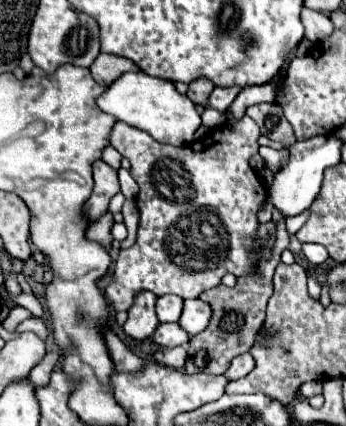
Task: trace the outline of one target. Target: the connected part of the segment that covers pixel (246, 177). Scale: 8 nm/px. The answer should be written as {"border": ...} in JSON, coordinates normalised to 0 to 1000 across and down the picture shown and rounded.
{"border":[[[656,261],[656,289],[639,303],[610,308],[581,336],[546,336],[535,345],[454,336],[431,312],[390,308],[350,284],[327,293],[315,336],[379,378],[379,415],[402,434],[396,570],[344,589],[327,660],[303,674],[303,702],[327,730],[367,730],[384,711],[384,692],[402,683],[442,683],[454,697],[500,688],[546,702],[627,674],[656,641],[685,650],[749,641],[743,613],[731,608],[731,566],[749,538],[743,500],[772,472],[772,430],[754,425],[749,406],[720,387],[725,369],[749,354],[749,317],[749,298],[731,279],[702,270],[679,284],[668,261]]]}

